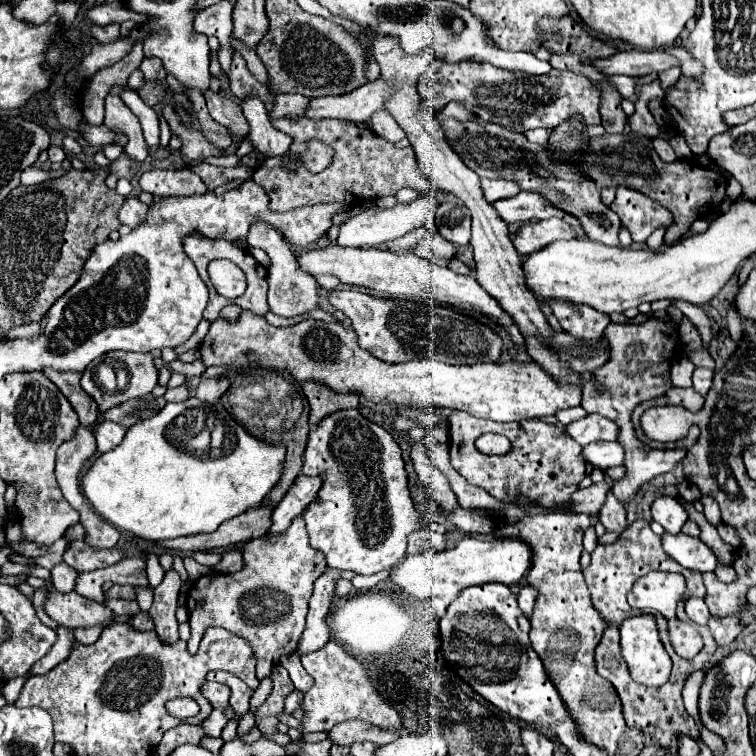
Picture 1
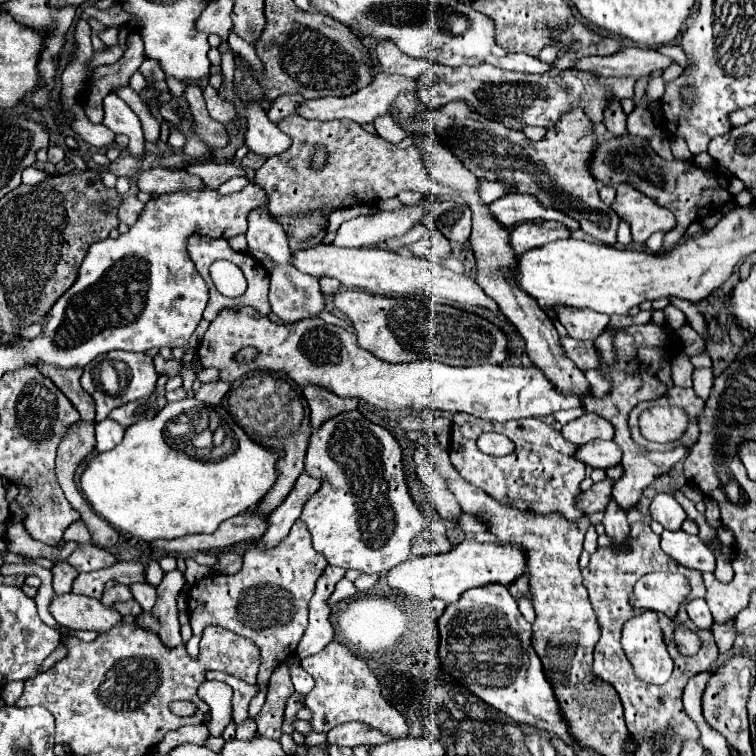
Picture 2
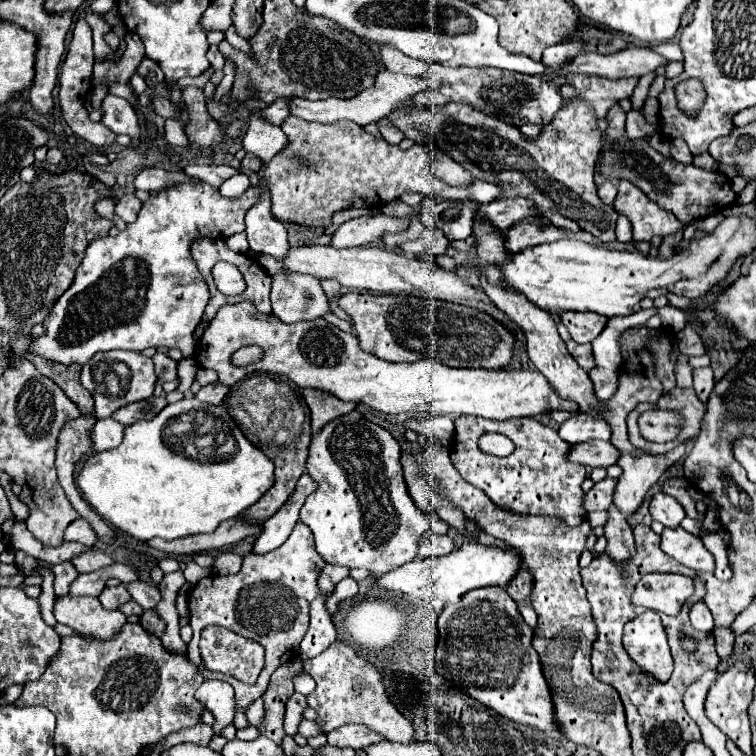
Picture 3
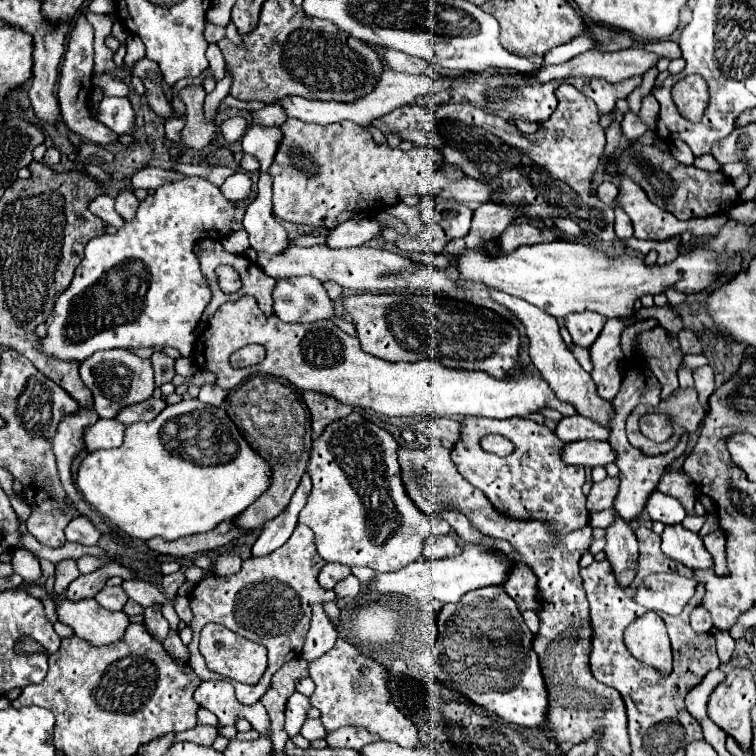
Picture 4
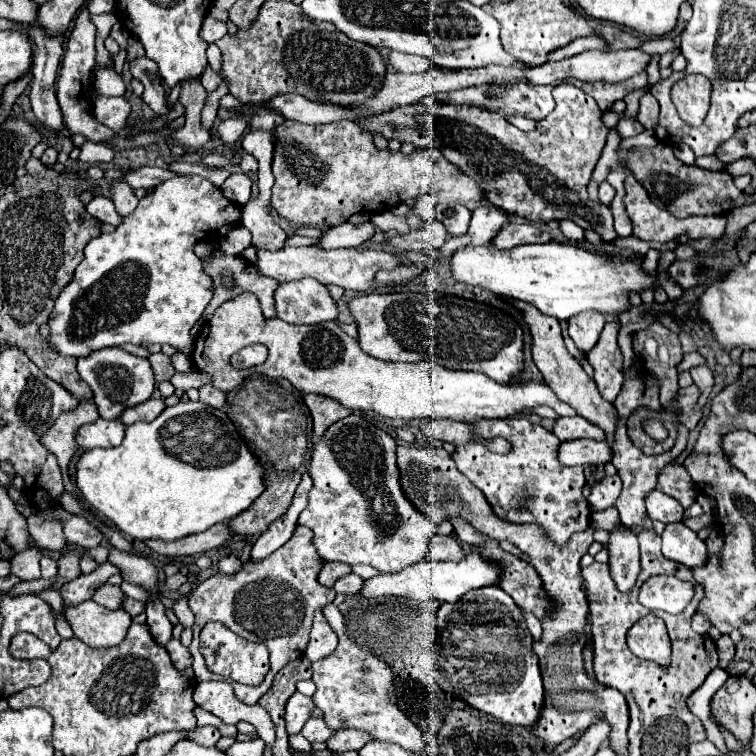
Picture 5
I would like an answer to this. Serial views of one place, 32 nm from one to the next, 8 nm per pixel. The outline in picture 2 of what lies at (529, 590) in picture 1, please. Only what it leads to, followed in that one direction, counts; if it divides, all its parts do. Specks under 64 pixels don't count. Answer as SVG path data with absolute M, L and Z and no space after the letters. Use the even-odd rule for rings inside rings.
M526 594L520 602L518 602L518 606L520 606L520 612L522 612L522 616L530 622L530 624L534 624L534 620L536 620L536 614L534 614L534 608L532 608L532 602L530 602L530 594Z

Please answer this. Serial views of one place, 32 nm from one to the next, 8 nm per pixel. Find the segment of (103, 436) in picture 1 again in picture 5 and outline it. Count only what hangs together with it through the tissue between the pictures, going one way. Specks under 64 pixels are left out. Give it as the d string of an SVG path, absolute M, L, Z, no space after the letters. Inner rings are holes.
M98 418L96 422L92 424L84 424L78 432L76 432L76 444L82 448L82 450L88 450L88 448L112 448L112 446L118 446L122 444L122 438L124 438L124 430L126 426L120 422L120 420L104 420L104 418Z

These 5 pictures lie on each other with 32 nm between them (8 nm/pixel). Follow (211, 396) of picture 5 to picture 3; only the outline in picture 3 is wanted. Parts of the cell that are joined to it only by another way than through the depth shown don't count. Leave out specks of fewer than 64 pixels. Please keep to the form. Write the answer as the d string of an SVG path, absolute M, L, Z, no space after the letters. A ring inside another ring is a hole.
M216 382L216 384L202 386L200 392L196 394L196 398L198 398L200 402L204 402L204 404L214 404L214 406L218 406L218 404L222 404L222 400L226 398L228 390L230 390L230 388L224 388L222 384Z

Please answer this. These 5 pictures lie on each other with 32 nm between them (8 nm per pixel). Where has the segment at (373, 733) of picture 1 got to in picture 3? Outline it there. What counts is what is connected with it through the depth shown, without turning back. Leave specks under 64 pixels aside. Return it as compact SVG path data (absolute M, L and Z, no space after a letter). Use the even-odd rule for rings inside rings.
M346 724L344 728L336 728L336 730L328 732L326 738L328 738L328 744L330 746L354 748L354 750L384 740L382 736L376 736L376 732L364 728L362 724Z

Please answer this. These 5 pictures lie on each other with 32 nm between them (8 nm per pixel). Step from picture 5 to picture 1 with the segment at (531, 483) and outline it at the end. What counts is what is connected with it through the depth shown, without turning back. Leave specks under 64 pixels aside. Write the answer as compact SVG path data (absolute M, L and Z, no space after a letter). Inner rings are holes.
M452 412L448 416L448 426L450 426L450 460L452 460L452 466L470 484L484 488L496 500L518 504L520 508L524 508L528 504L532 504L532 506L536 504L542 510L560 508L564 514L576 514L570 508L570 502L572 502L572 494L578 490L580 480L586 476L584 474L586 462L580 456L582 446L576 444L574 440L568 440L568 436L564 436L562 428L558 428L554 424L548 424L548 422L542 422L540 418L518 420L518 422L508 422L508 424L496 424L494 420L482 420L482 418L476 418L476 416L468 414L468 412ZM486 432L496 432L496 434L506 436L512 442L512 450L508 454L504 454L504 456L486 456L486 454L482 454L476 448L474 442L478 440L480 434L486 434Z

